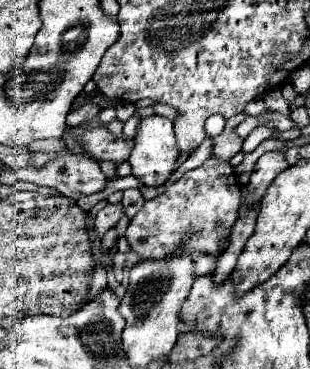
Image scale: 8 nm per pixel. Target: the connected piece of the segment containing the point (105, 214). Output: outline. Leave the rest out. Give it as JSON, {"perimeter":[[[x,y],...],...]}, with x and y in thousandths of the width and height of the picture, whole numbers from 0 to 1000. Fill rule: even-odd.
{"perimeter":[[[345,550],[306,588],[306,626],[319,642],[332,642],[345,631],[345,621],[358,621],[365,610],[377,610],[377,599],[397,588],[403,566],[397,550]]]}

